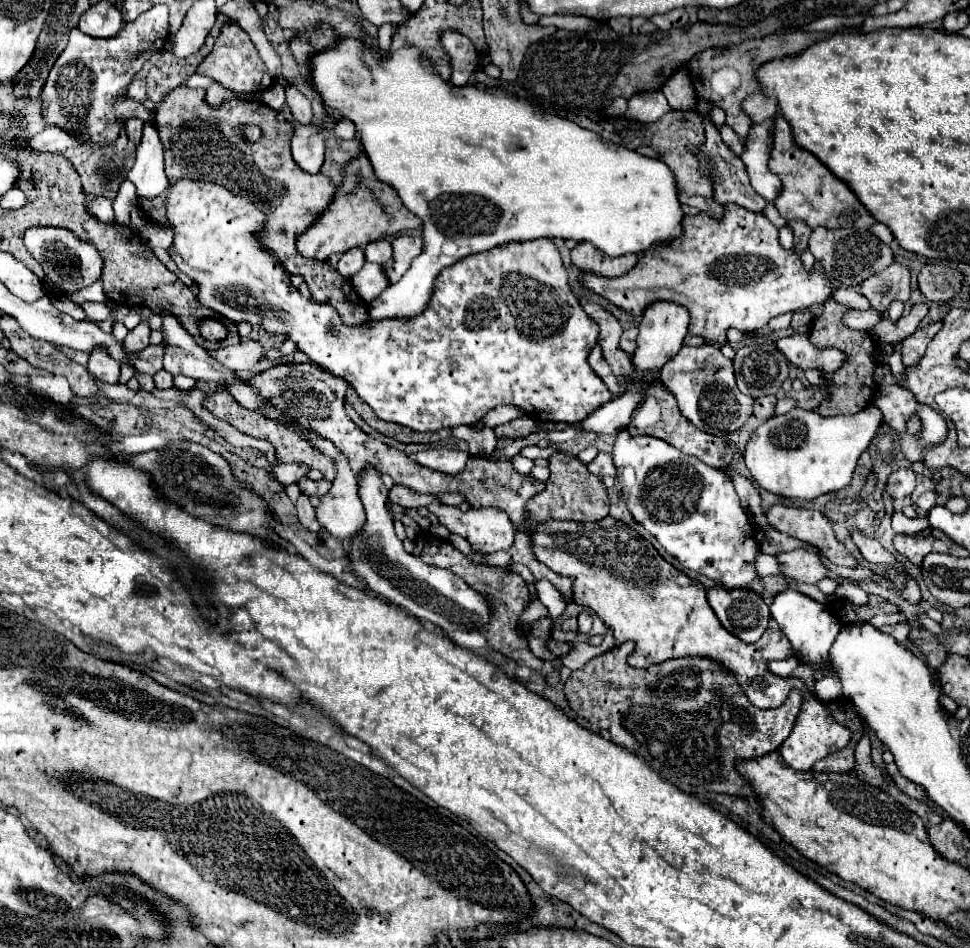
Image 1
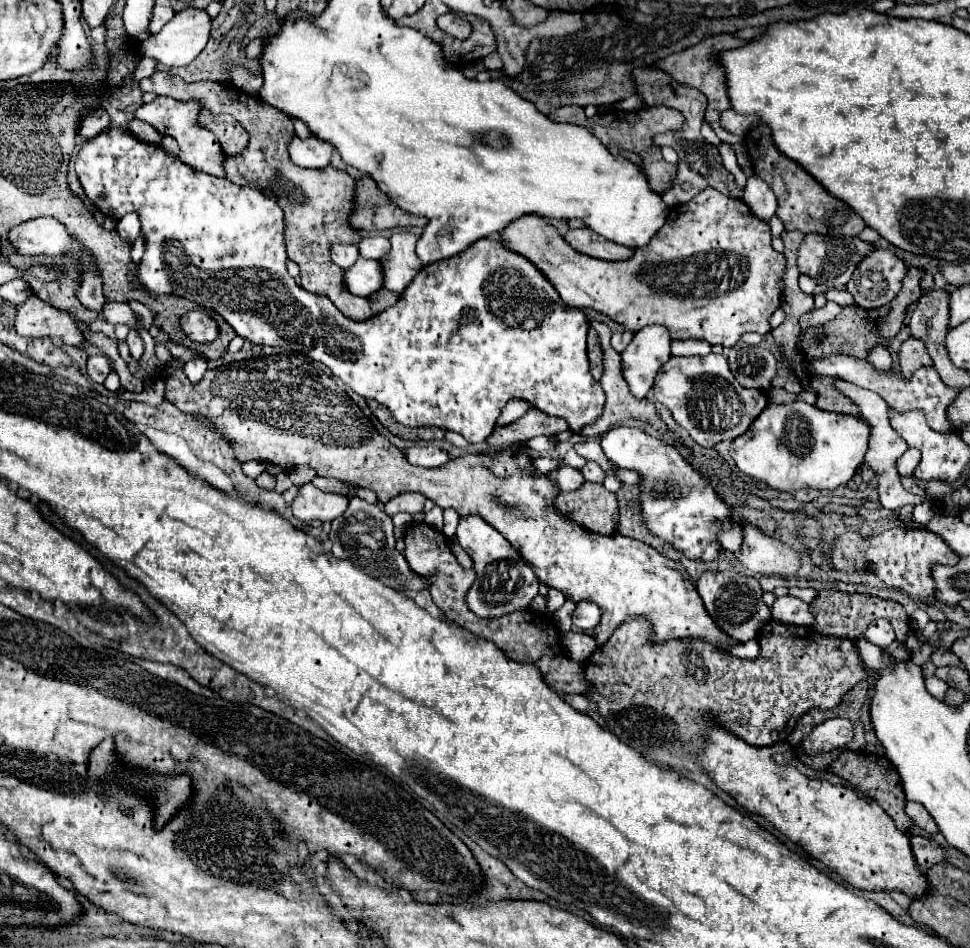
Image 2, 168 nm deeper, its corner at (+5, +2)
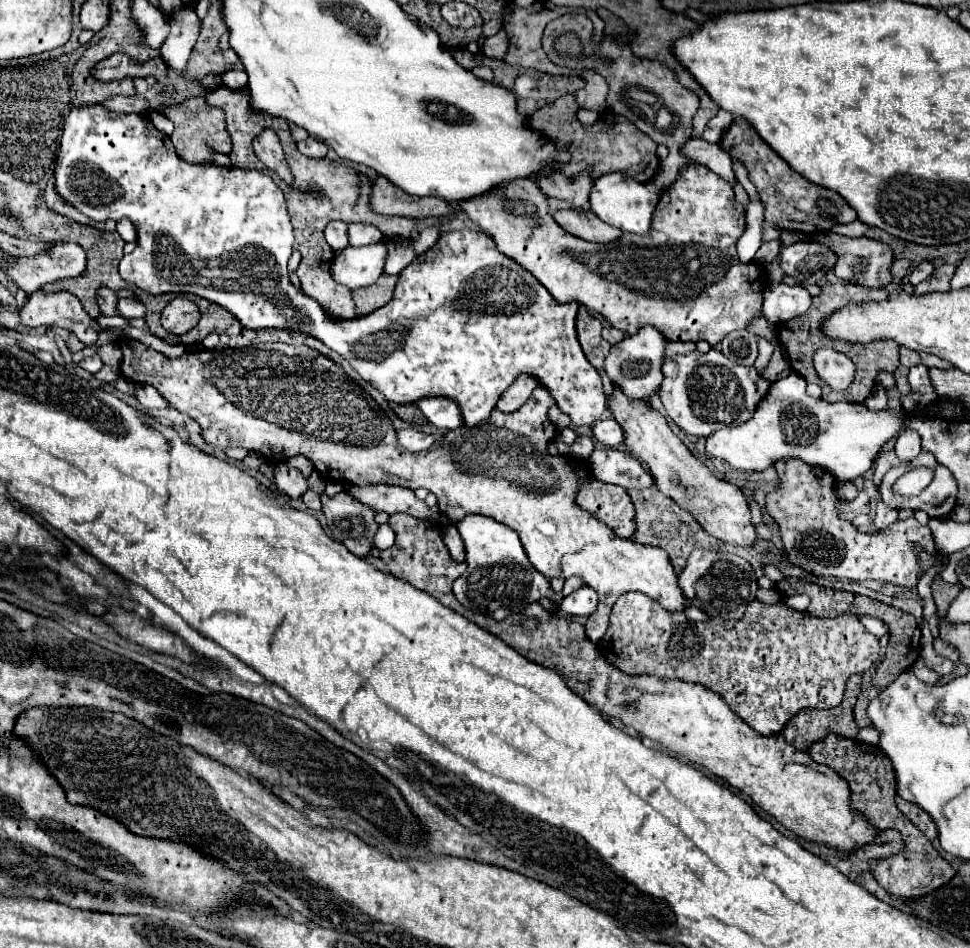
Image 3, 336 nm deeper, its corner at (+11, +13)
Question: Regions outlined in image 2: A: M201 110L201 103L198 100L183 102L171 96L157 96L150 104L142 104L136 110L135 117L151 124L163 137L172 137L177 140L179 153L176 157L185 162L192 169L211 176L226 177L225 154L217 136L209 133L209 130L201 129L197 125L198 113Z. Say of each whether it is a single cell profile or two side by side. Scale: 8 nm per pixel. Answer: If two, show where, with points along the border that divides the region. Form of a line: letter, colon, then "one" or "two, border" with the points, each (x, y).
A: one

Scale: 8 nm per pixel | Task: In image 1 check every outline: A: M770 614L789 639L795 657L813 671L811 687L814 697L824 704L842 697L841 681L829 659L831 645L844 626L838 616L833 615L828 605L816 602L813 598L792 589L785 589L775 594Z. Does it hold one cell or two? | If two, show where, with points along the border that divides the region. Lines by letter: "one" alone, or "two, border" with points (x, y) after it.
A: one

